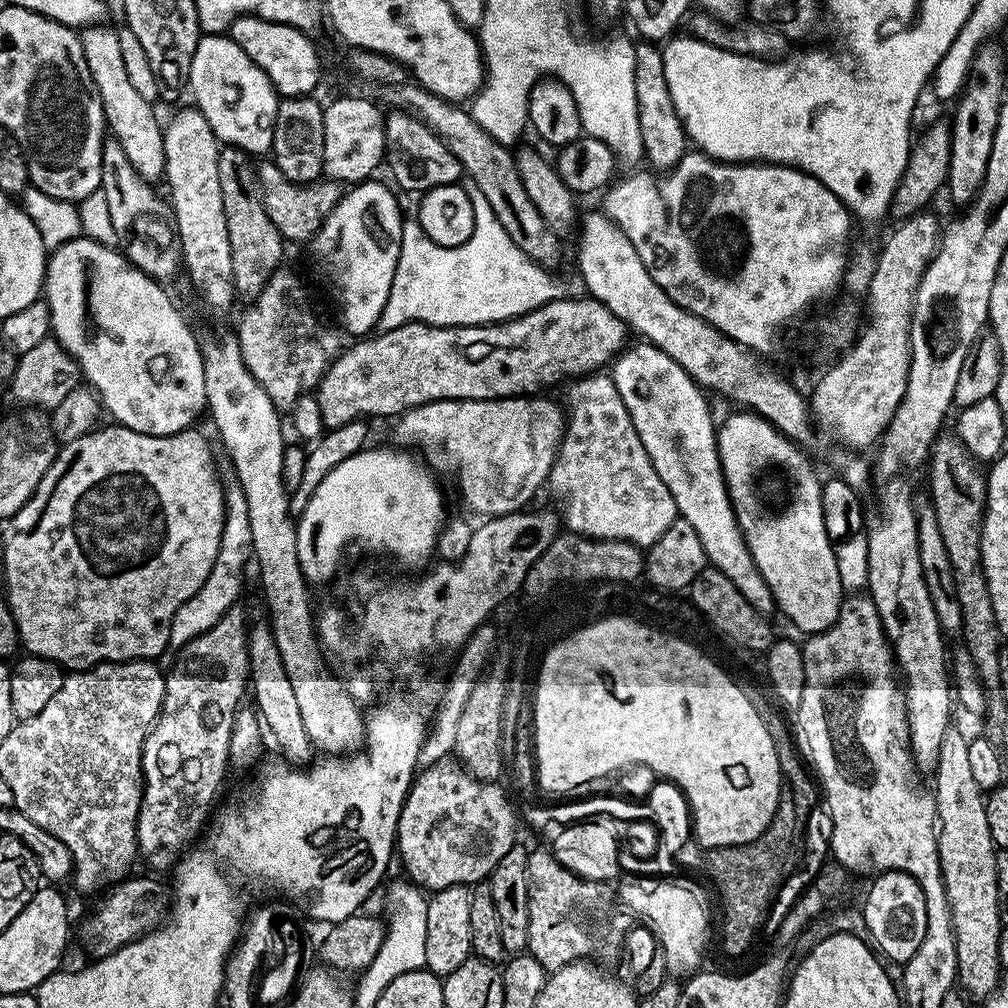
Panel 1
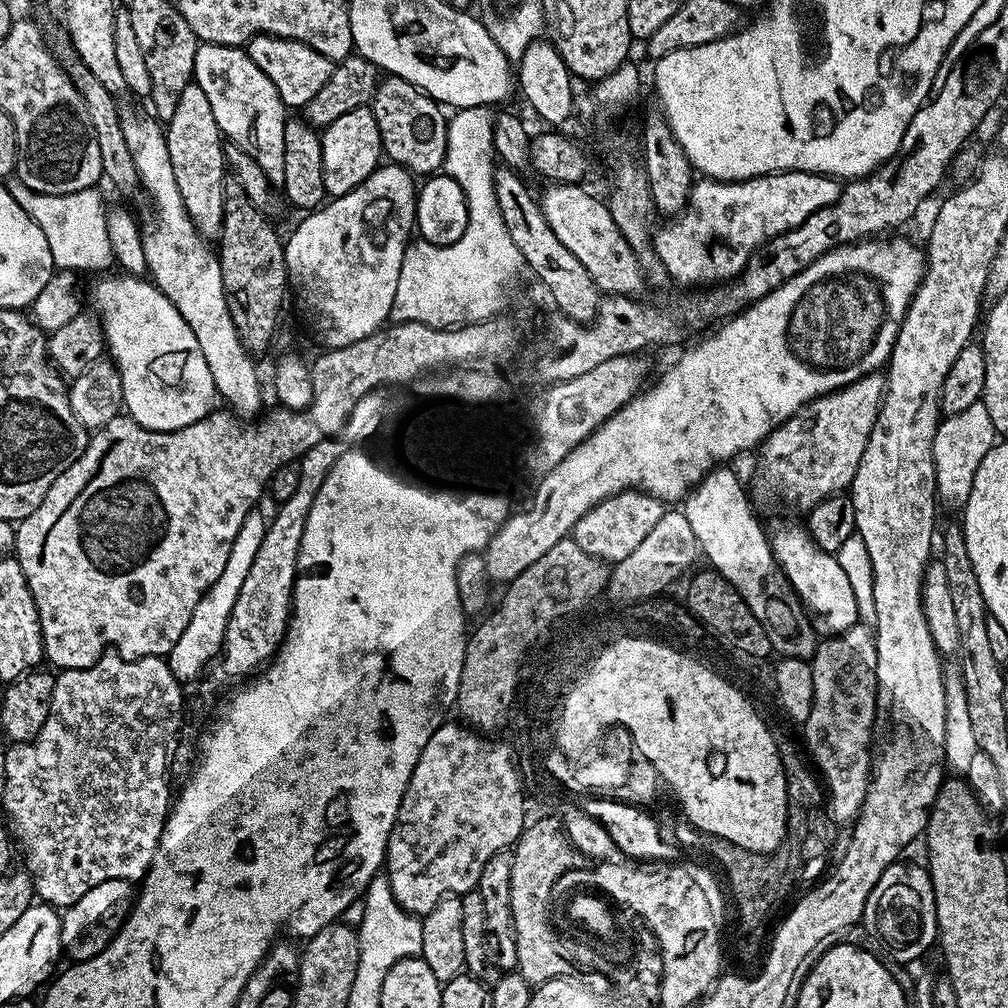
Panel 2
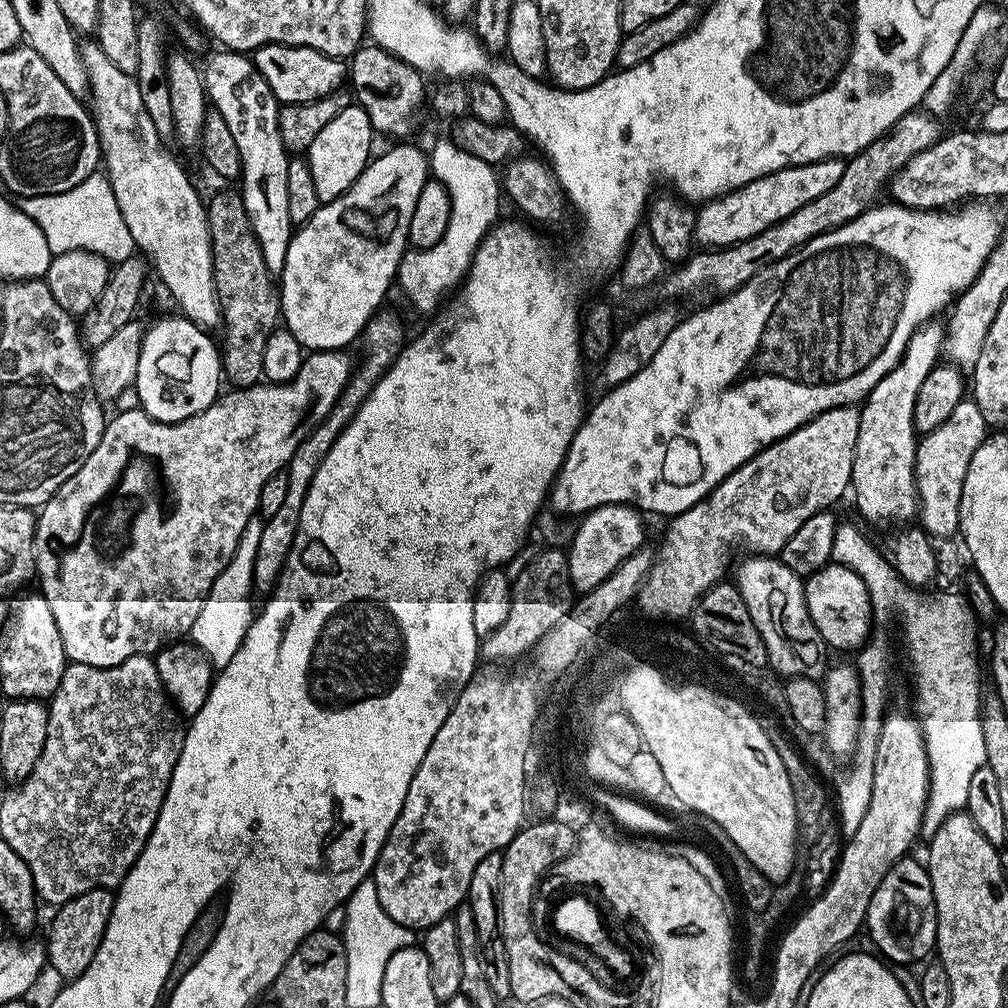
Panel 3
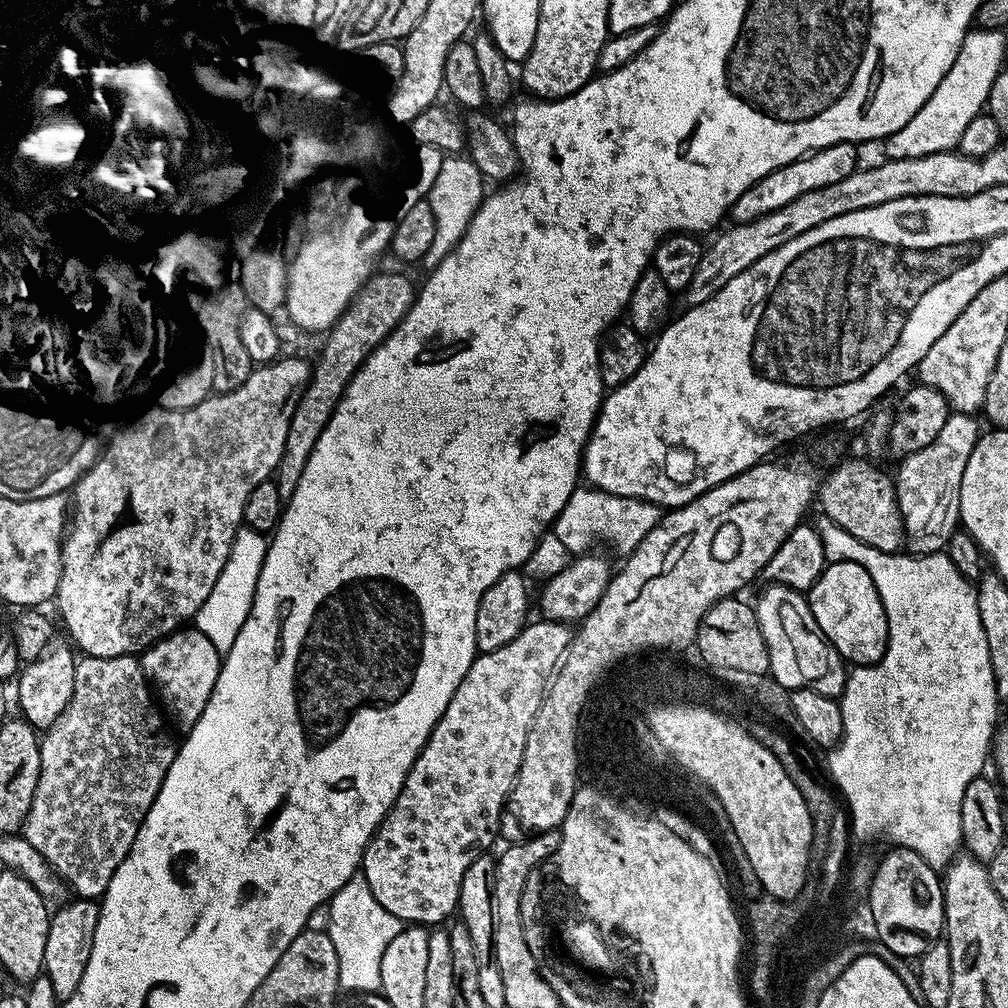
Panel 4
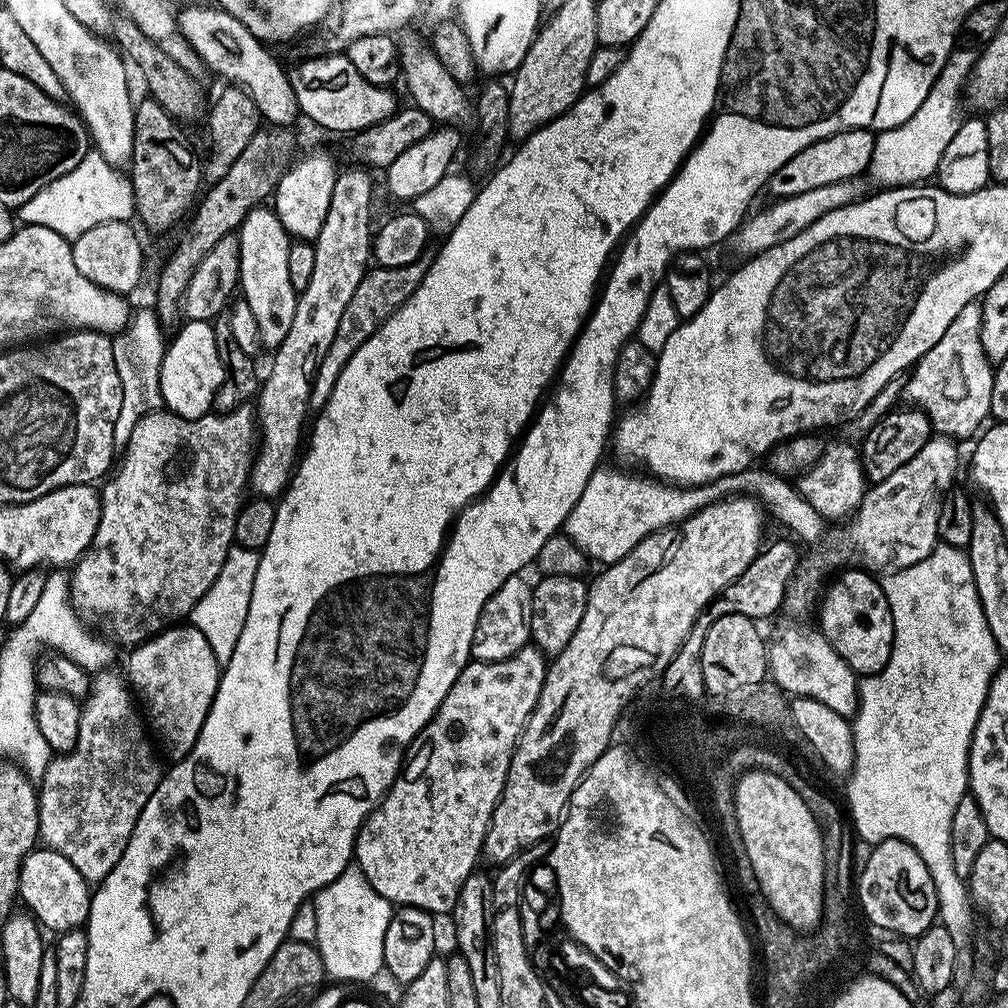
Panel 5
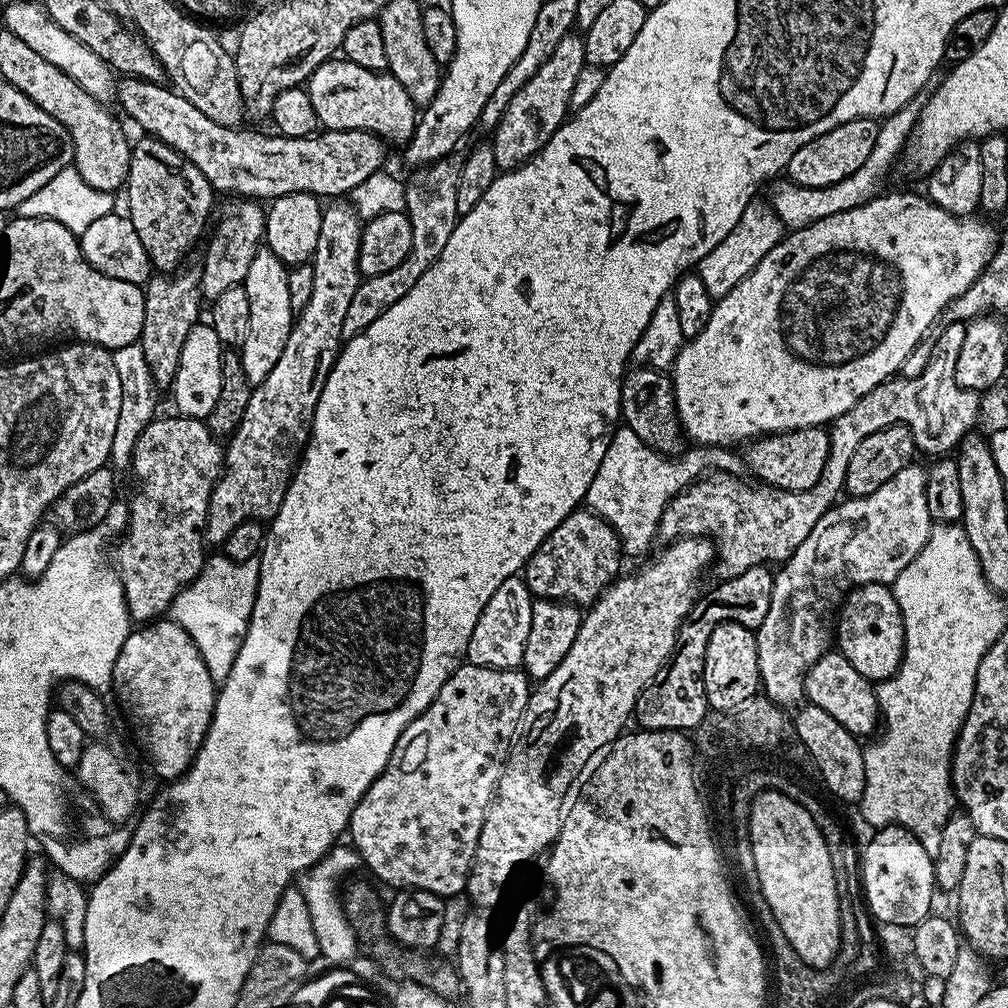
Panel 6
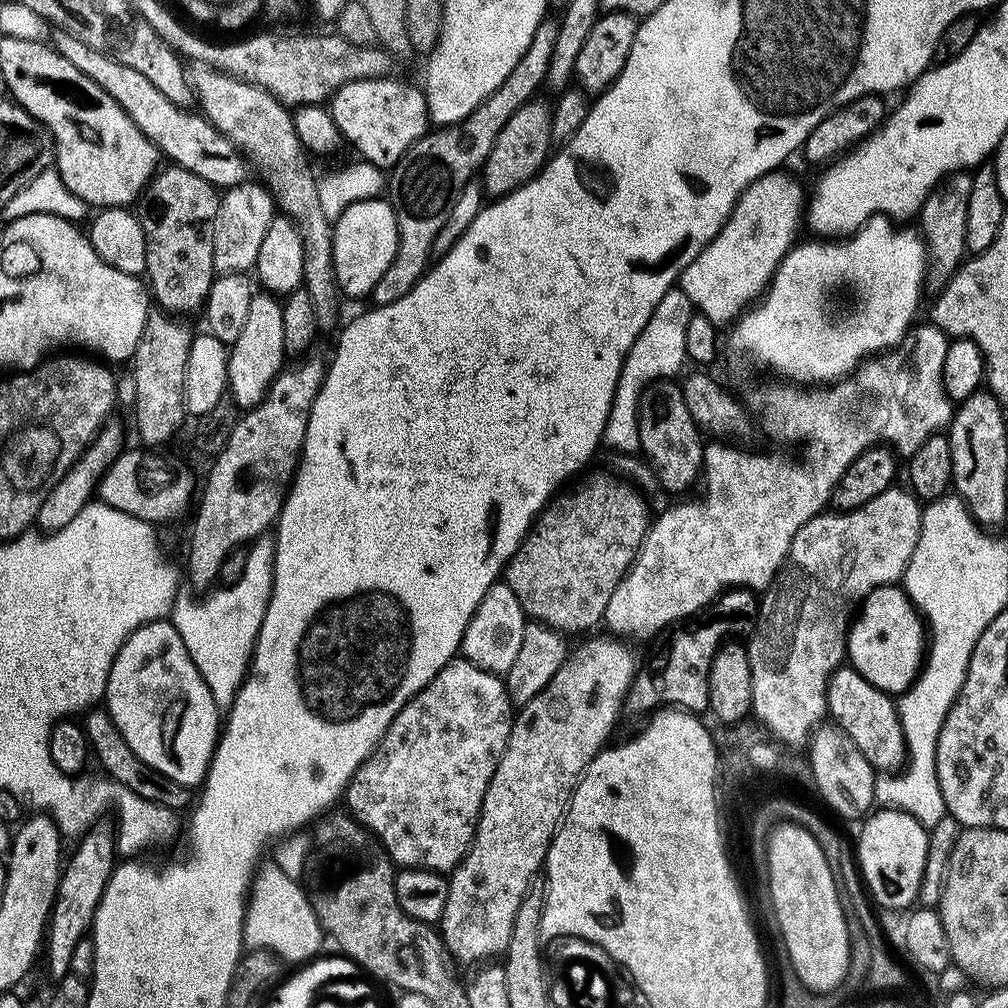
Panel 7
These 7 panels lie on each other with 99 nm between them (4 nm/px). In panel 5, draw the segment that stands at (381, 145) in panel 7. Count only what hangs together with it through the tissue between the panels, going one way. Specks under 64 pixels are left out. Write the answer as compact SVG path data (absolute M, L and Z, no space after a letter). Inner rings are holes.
M347 55L314 56L299 62L301 64L290 72L294 98L298 98L301 113L328 132L355 134L388 120L398 110L398 103L391 96L391 91L366 82L366 78L354 70Z

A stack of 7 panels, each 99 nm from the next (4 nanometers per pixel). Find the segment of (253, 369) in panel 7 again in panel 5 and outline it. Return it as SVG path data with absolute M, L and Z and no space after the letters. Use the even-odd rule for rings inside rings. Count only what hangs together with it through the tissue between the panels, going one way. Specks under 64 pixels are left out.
M261 206L250 210L246 214L244 221L240 223L238 229L240 238L240 282L239 291L242 299L249 304L251 313L260 331L260 343L265 349L274 350L286 338L286 333L290 331L290 325L294 322L294 310L296 309L296 298L298 293L294 286L290 284L289 259L287 252L290 245L288 231L282 226L275 211L271 207Z

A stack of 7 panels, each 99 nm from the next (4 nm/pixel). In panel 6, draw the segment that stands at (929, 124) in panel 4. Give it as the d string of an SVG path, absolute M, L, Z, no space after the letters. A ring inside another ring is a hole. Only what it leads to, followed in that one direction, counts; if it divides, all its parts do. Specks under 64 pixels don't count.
M927 91L918 93L906 106L900 107L896 112L892 112L891 115L885 117L879 123L878 139L874 142L874 148L862 166L858 166L858 170L854 170L854 173L850 174L849 178L844 178L841 182L836 182L833 186L826 187L798 186L797 183L794 183L786 176L770 180L764 196L768 204L778 214L780 220L783 221L785 227L790 230L805 228L816 221L821 221L822 218L832 217L836 213L842 213L848 209L854 209L859 205L866 204L873 197L879 195L880 186L886 174L898 154L900 153L901 155L903 153L928 98L929 93Z

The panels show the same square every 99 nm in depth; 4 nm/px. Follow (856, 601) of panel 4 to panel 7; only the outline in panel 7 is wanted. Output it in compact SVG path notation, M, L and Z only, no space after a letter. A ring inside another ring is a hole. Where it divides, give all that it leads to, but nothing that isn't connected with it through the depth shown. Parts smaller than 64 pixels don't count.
M887 584L881 588L875 588L860 605L858 615L853 619L852 627L848 630L847 663L855 668L858 674L862 674L862 678L866 678L866 682L870 682L875 688L880 688L889 694L899 694L916 683L916 677L920 675L925 655L926 625L912 601L904 593L903 587Z

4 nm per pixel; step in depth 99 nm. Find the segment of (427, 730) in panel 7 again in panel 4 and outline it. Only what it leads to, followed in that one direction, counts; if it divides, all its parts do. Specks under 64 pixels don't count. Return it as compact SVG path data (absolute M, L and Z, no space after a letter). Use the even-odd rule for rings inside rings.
M543 618L537 619L537 621L537 624L535 622L525 624L524 629L518 634L518 638L514 638L514 642L506 642L506 646L493 652L479 653L473 660L466 678L460 683L458 690L454 690L454 698L450 698L442 718L438 718L430 738L424 744L424 749L418 754L412 769L408 771L408 777L404 779L399 798L392 804L392 809L384 815L380 829L372 835L372 840L364 847L362 875L366 878L374 898L378 898L378 903L384 909L390 910L390 914L394 914L394 918L398 918L401 922L407 922L412 926L443 925L440 923L451 912L453 915L457 911L462 890L462 878L466 874L470 862L474 862L474 858L485 855L491 849L488 847L496 840L496 831L500 828L500 815L502 817L505 815L508 795L512 793L516 775L522 766L522 754L526 750L526 738L530 734L530 726L534 722L536 711L539 710L540 704L544 700L544 693L547 692L548 685L552 683L552 678L556 675L560 661L568 651L568 645L572 643L574 635L573 629L567 624L554 623L552 620Z

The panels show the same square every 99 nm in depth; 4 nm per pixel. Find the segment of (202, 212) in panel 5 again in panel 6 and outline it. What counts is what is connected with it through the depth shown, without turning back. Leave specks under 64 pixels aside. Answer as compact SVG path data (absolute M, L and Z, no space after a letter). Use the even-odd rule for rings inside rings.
M181 267L171 274L153 275L144 288L144 317L138 343L146 356L155 387L160 390L171 389L178 374L178 358L182 358L186 334L190 334L190 330L194 330L194 326L202 320L201 269L188 267Z

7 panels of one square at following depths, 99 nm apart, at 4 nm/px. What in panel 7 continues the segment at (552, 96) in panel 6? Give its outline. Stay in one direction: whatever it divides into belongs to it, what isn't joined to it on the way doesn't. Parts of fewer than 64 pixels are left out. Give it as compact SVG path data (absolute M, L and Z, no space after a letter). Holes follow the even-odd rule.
M533 98L518 110L514 110L510 122L506 122L506 126L502 126L502 131L498 133L498 138L482 169L482 183L489 197L509 196L511 192L521 188L525 182L533 180L536 173L548 163L554 148L552 104L540 99Z

